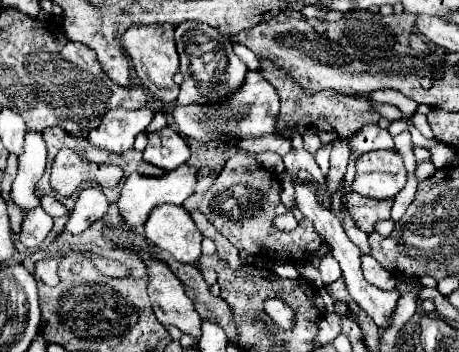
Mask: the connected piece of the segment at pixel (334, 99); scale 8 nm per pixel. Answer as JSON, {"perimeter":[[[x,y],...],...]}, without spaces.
{"perimeter":[[[260,57],[258,61],[260,61],[260,73],[262,73],[262,77],[266,77],[270,81],[270,85],[278,91],[278,97],[280,97],[280,113],[278,113],[278,121],[276,121],[276,133],[282,133],[288,123],[312,127],[312,125],[316,125],[316,121],[326,119],[340,137],[348,137],[348,135],[356,133],[360,127],[364,127],[368,123],[378,123],[380,121],[380,113],[372,107],[372,103],[370,103],[368,97],[342,95],[342,93],[336,93],[332,89],[310,95],[310,93],[304,93],[298,85],[294,85],[290,81],[288,73],[282,73],[282,69],[278,69],[270,59]]]}

